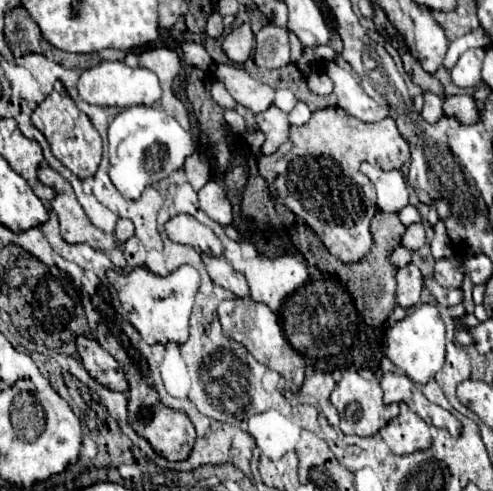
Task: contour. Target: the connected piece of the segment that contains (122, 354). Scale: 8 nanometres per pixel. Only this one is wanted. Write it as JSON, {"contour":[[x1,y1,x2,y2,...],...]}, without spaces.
{"contour":[[98,324,98,330,96,330,96,340,98,344,110,352,116,362,122,366,124,374,126,374,126,380,130,384,128,388,128,418,130,418,130,426,136,430,138,436,146,438,150,442,150,446,154,448,156,454,164,456,166,460,186,460,194,448,194,442,196,442,196,430,194,430,194,424,192,420,184,414,184,412,178,412,178,410,172,410,168,406,164,406,156,394,156,390,152,386,148,386,140,372,136,370,136,366,130,362,126,350,120,346,120,342,110,334,108,326,106,324]]}

